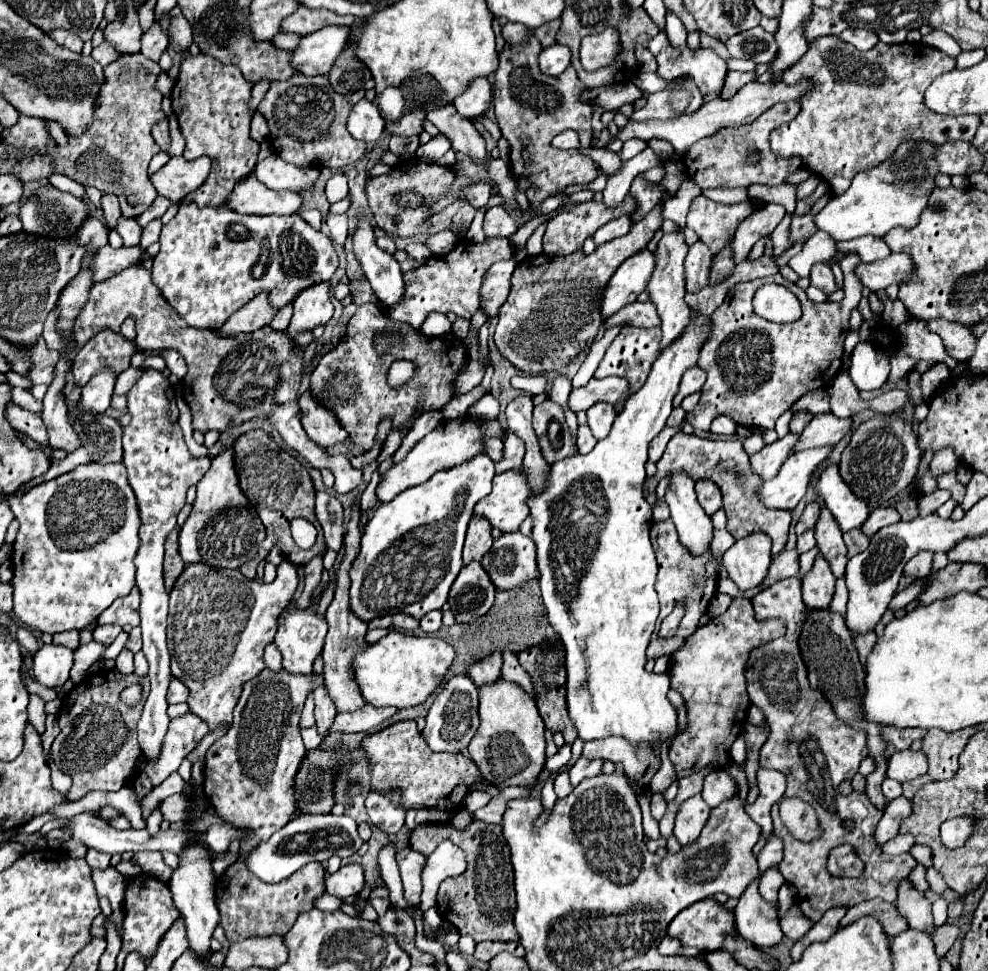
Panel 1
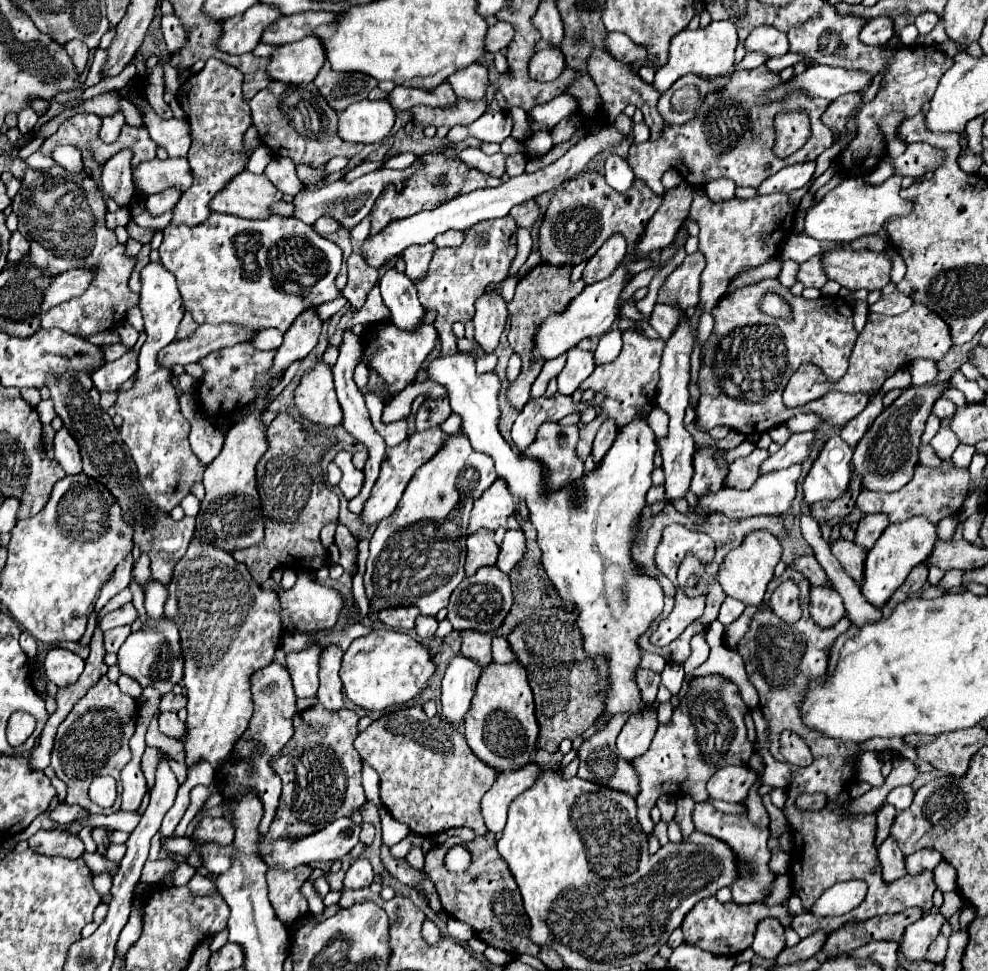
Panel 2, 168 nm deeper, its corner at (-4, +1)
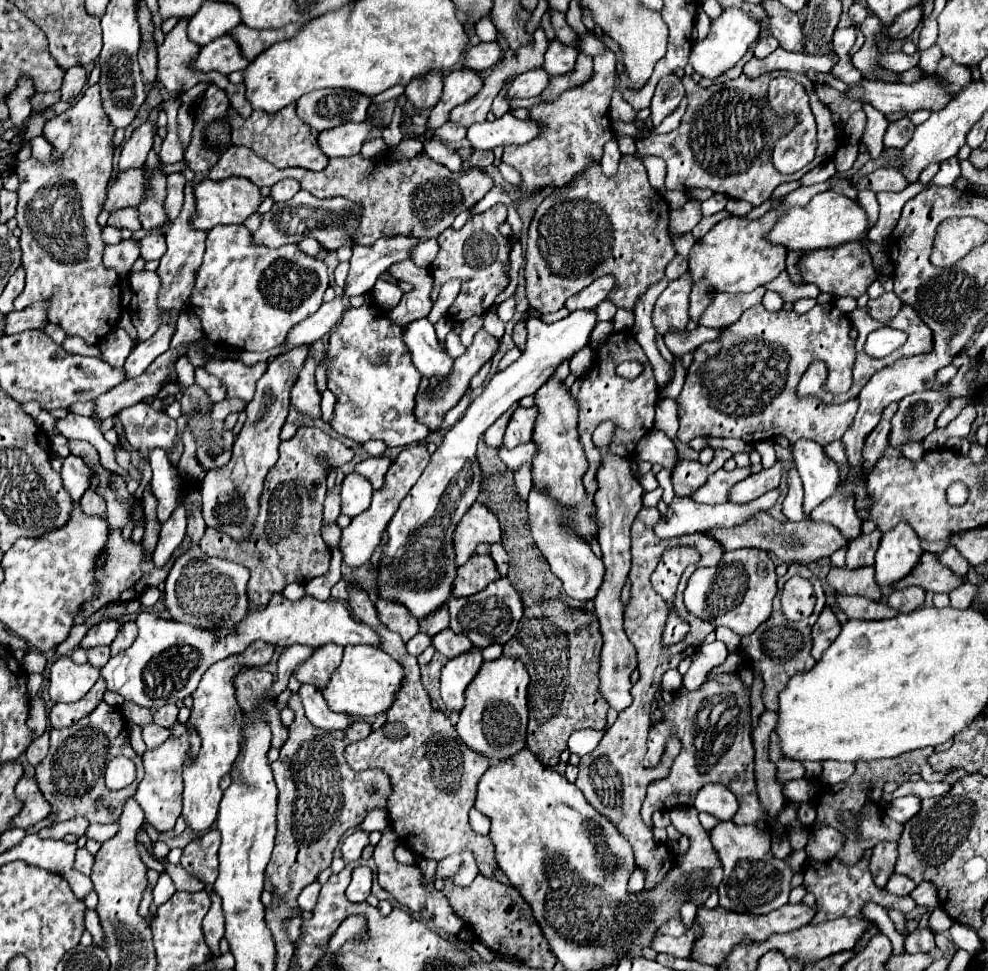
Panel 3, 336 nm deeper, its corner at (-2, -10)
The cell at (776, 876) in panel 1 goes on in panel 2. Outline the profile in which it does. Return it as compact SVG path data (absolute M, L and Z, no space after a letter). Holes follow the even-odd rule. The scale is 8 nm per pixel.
M770 836L768 847L771 850L769 870L773 870L773 874L787 874L789 872L789 854L781 852L779 839Z

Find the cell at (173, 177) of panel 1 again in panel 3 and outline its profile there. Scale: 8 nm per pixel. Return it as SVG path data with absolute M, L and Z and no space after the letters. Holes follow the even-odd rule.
M143 169L119 171L111 187L107 187L107 197L103 201L103 211L117 211L125 207L135 207L143 201L143 187L147 185L147 175Z

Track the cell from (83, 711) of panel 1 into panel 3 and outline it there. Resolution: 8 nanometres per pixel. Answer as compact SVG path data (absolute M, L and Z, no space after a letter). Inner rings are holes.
M101 703L91 715L83 717L79 723L65 729L51 729L49 739L51 739L49 753L35 767L35 781L45 801L51 805L49 815L55 815L53 823L61 823L77 815L85 817L89 823L115 823L119 819L119 813L123 811L125 801L133 797L143 777L143 763L129 743L127 723L121 711L109 707L107 703ZM117 755L125 755L131 761L135 761L137 779L133 785L125 787L123 791L109 791L105 787L105 767ZM97 801L103 803L99 805ZM109 807L113 807L113 813L109 811Z

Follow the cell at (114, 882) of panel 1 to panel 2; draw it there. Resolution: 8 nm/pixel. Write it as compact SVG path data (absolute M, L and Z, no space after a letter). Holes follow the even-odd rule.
M85 852L85 854L83 854L83 860L85 860L85 864L91 868L91 872L93 872L93 874L111 872L111 878L113 878L113 874L117 874L117 870L119 870L119 862L107 860L107 858L105 858L105 856L101 856L99 852L93 852L93 854Z

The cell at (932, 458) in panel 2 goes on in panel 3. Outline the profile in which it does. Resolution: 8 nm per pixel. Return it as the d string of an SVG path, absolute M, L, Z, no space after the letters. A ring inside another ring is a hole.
M909 441L909 443L901 443L901 451L903 451L903 455L907 457L907 459L913 459L913 461L917 461L917 459L921 459L923 457L923 453L925 453L925 449L923 449L923 445L919 443L919 441Z

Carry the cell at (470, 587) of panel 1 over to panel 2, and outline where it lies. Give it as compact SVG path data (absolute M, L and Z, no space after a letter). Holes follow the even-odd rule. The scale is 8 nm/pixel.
M485 566L477 570L477 574L465 578L457 590L453 590L451 600L449 600L449 622L453 624L455 630L477 630L477 632L491 632L497 626L501 626L505 614L509 612L513 604L513 594L511 594L511 582L509 576L497 570L495 566Z

